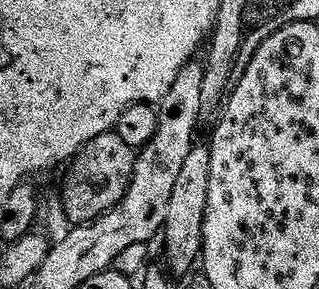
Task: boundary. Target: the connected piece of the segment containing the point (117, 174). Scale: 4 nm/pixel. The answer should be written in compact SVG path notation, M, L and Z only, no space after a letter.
M117 130L105 131L100 137L88 141L82 150L70 160L66 184L62 187L62 211L67 224L90 223L108 209L115 207L126 196L134 179L136 148L128 145Z

